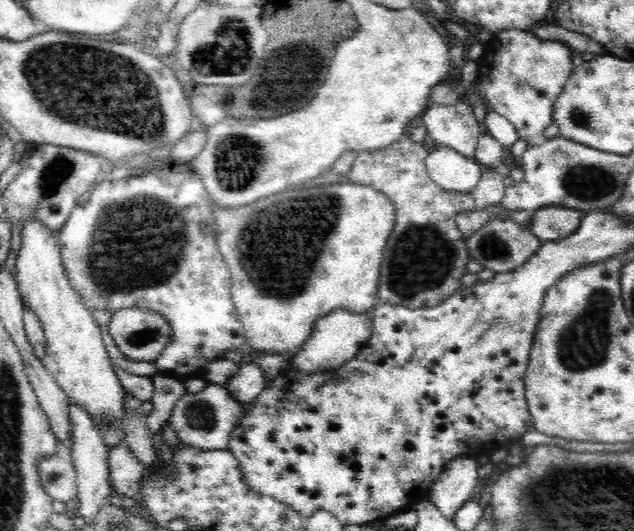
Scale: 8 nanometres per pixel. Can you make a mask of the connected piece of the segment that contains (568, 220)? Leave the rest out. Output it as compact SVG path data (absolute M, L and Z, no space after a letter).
M547 206L533 212L529 228L543 243L557 241L577 231L583 215L578 210Z

